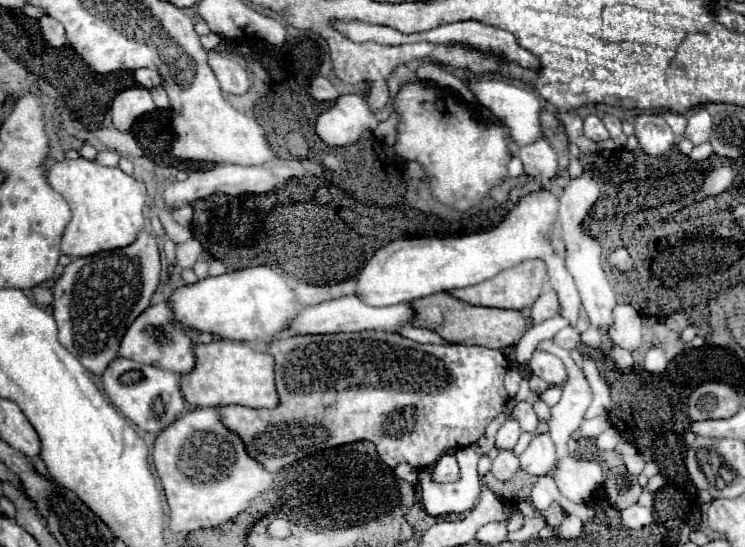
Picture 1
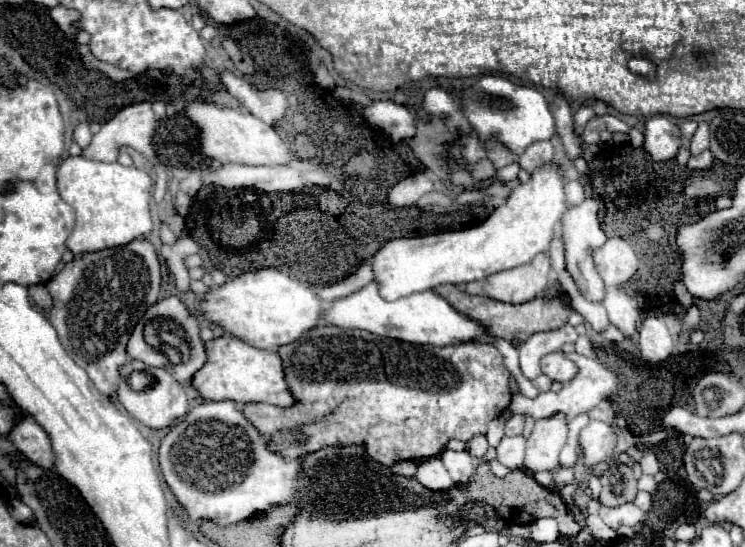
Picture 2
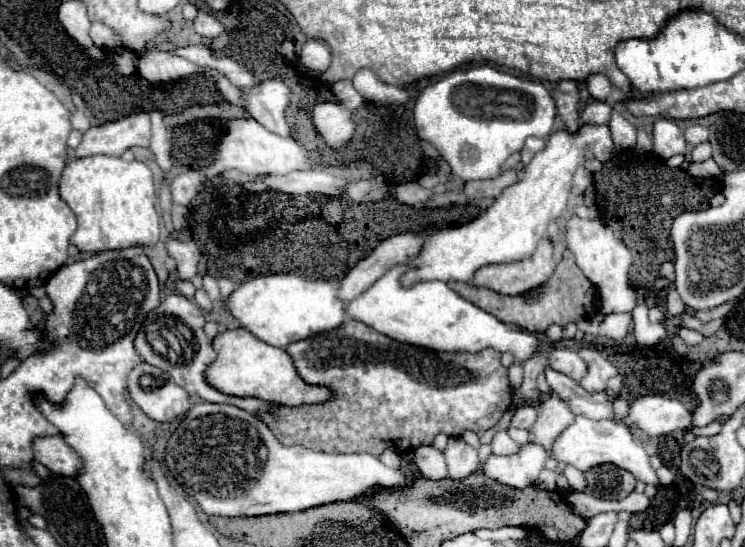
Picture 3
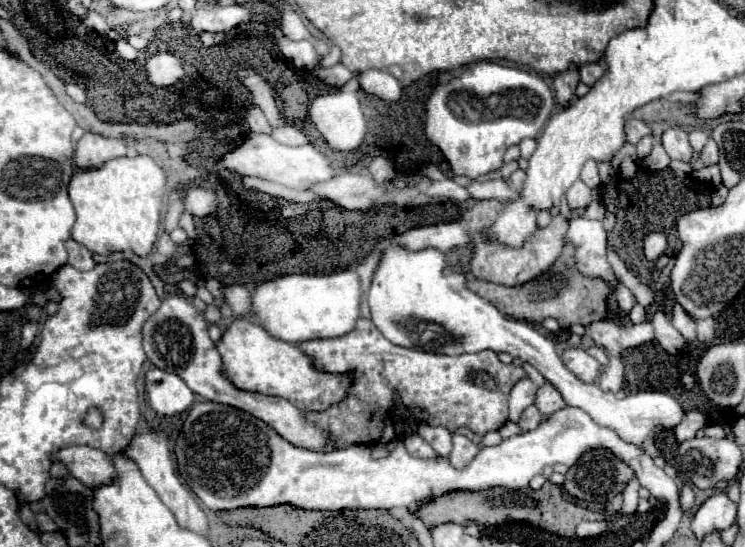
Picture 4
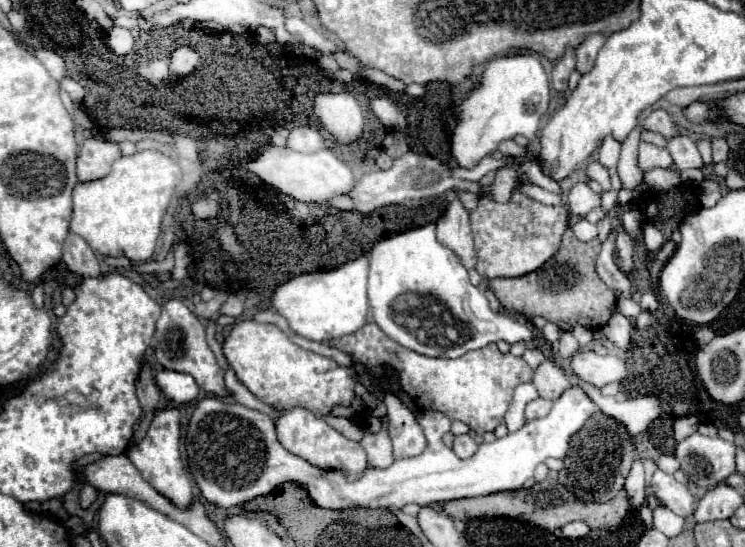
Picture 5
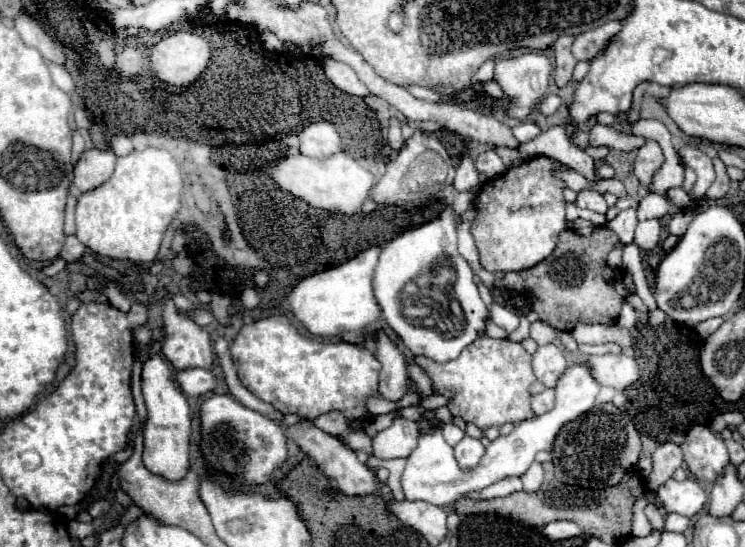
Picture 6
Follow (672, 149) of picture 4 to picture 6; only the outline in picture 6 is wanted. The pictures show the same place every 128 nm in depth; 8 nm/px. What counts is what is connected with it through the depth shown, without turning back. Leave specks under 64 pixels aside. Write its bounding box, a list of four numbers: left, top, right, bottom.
[678,146,716,200]

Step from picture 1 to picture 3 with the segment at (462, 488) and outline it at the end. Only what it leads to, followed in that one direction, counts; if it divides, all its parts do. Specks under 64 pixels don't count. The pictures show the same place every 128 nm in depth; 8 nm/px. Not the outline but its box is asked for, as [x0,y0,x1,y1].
[412,446,448,480]

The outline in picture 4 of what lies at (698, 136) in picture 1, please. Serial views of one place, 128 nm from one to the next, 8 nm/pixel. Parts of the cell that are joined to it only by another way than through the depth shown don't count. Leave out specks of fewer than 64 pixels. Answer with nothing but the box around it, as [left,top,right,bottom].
[696,138,718,168]

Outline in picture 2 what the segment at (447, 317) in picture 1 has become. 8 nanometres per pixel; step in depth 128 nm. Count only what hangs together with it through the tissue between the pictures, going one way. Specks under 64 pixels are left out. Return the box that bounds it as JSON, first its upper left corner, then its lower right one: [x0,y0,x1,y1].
[436,284,574,342]

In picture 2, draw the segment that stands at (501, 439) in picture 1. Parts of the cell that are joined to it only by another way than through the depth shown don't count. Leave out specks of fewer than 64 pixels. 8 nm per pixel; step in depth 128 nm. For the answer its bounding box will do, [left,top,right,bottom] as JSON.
[504,414,524,436]

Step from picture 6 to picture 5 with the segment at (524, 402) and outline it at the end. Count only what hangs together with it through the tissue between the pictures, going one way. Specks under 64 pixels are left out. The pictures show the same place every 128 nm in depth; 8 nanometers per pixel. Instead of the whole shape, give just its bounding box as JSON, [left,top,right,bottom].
[330,324,534,434]

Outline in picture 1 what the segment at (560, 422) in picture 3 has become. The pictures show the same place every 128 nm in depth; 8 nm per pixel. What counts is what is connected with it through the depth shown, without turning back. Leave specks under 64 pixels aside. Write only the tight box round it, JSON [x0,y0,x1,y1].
[520,434,556,476]

